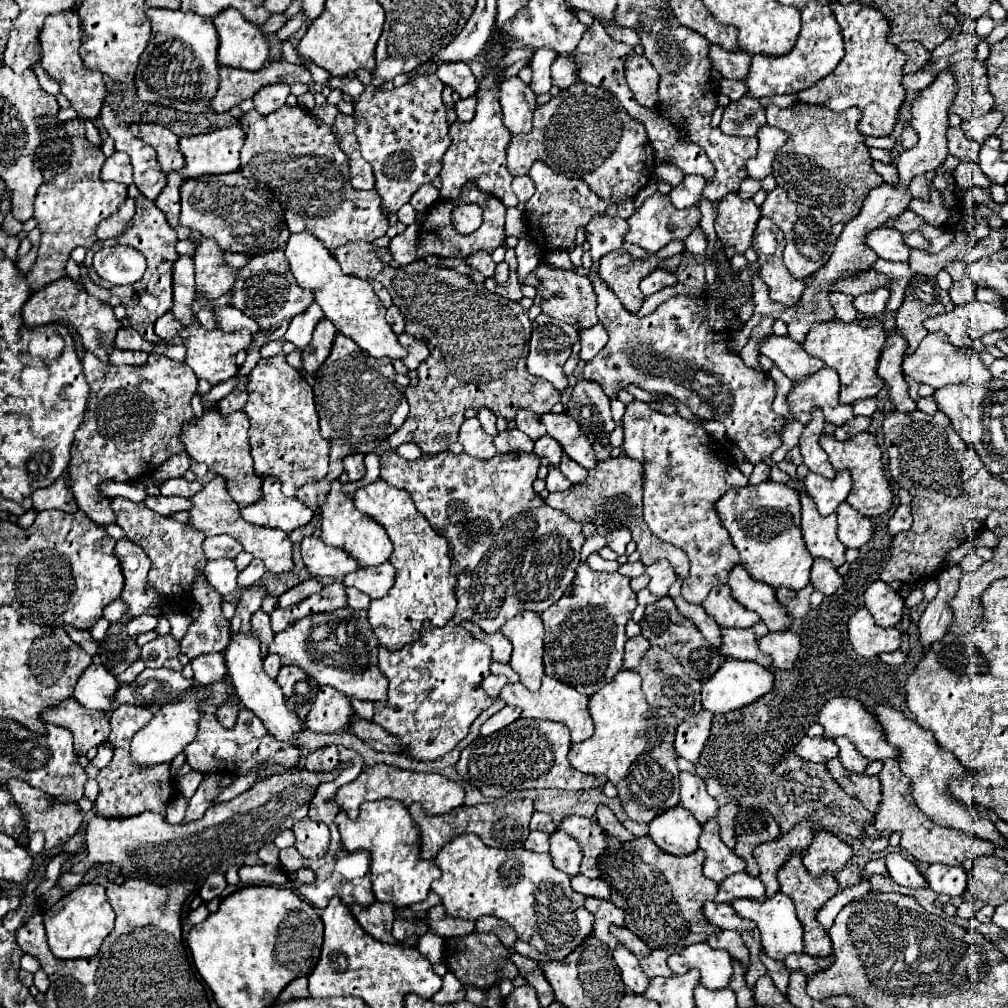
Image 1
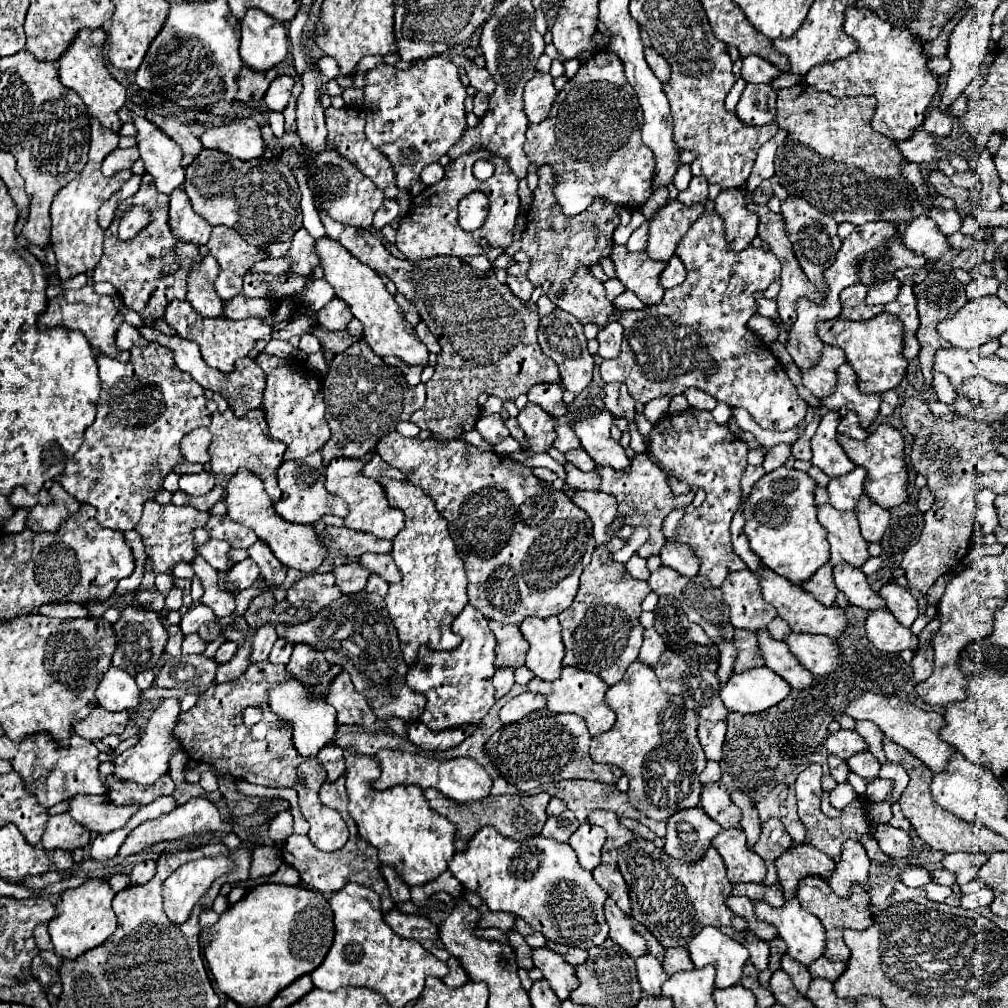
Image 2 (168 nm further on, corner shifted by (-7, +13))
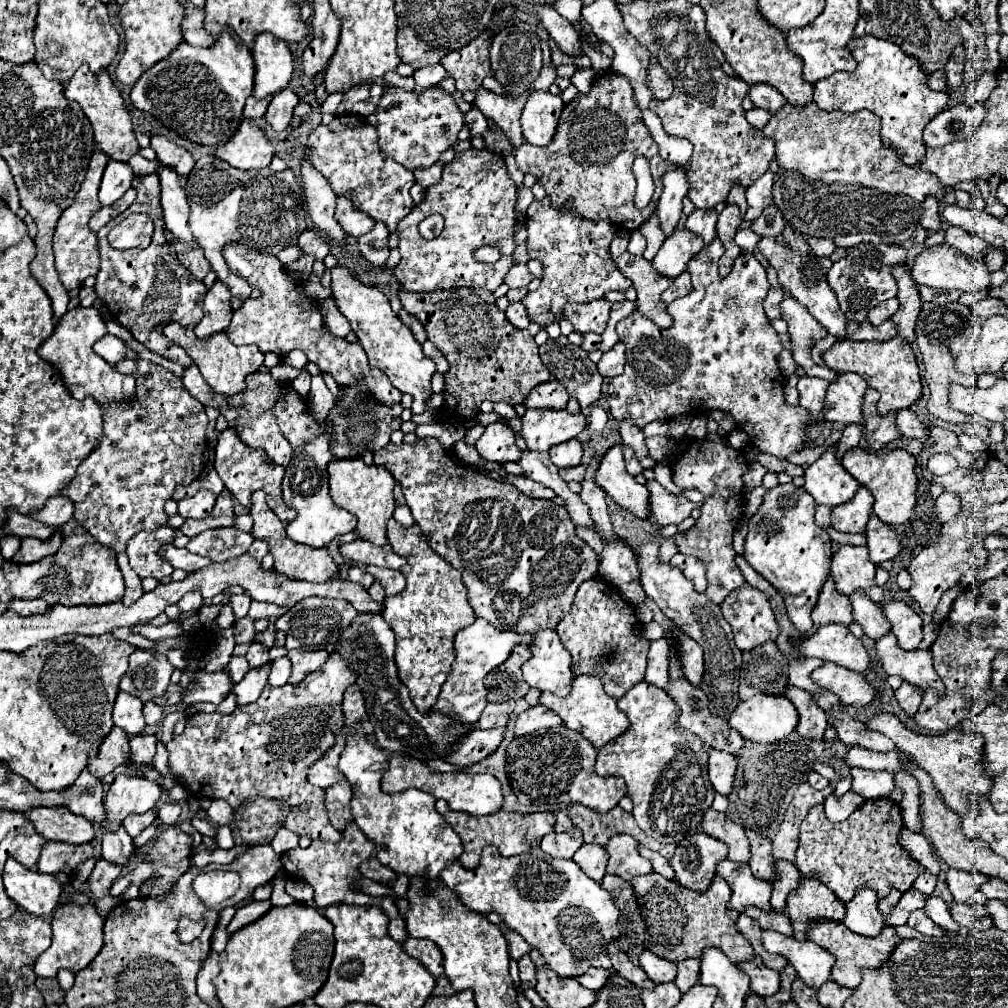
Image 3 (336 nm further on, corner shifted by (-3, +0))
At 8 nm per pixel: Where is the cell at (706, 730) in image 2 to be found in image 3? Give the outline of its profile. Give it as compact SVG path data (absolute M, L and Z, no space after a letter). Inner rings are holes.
M709 751L709 781L713 789L721 795L729 795L735 781L735 769L737 761L733 755L723 751Z

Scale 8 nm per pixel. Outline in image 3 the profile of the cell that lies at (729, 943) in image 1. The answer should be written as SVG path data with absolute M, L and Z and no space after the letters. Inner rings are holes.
M759 957L745 963L743 969L751 977L751 991L755 995L767 997L767 995L775 995L775 991L779 991L779 973L767 969Z

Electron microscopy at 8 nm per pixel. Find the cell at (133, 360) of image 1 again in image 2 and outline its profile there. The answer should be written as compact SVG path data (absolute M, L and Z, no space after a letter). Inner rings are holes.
M123 322L121 326L119 326L119 330L117 330L117 348L119 350L131 350L131 348L135 348L135 346L139 346L139 348L143 348L143 346L147 346L149 342L137 332L137 328L133 328L133 326L129 326L127 322Z

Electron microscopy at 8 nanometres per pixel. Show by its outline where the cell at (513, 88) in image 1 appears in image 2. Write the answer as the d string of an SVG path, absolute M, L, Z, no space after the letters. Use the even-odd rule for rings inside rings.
M535 72L535 76L525 84L523 90L523 108L529 122L541 122L547 118L551 104L557 96L551 74Z

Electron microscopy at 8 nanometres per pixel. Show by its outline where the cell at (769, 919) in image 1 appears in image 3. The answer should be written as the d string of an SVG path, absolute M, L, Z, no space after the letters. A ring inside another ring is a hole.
M763 931L763 945L767 951L783 955L811 989L819 989L831 977L835 957L813 941L797 941L777 931Z

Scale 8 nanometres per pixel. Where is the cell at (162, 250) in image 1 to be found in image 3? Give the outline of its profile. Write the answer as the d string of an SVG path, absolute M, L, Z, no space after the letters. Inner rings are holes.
M145 175L135 177L133 187L137 189L135 203L125 213L147 213L151 221L155 221L155 233L153 241L147 249L135 249L135 251L115 251L107 243L109 227L103 227L97 233L99 239L99 253L101 253L101 269L97 273L95 291L99 299L107 305L107 309L113 313L113 317L131 331L131 335L141 341L149 351L159 353L161 357L175 361L183 367L193 365L189 355L171 343L163 335L163 327L167 323L179 323L185 327L193 327L203 319L203 295L207 293L205 285L199 283L177 259L177 255L171 251L171 243L167 243L163 231L163 211L159 203L159 175Z

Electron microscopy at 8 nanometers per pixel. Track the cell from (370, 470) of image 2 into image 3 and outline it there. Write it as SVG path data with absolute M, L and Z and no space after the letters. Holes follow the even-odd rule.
M397 483L395 485L395 513L393 513L393 517L399 521L399 523L403 523L405 527L411 527L411 525L415 525L415 519L411 517L411 509L407 507L407 503L405 503L405 497L403 497L403 493L401 493L401 485Z

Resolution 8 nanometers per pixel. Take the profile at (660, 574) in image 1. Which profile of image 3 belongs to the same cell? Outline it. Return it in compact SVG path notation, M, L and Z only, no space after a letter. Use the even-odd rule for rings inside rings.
M677 553L671 561L669 561L673 567L679 567L681 571L683 571L683 575L689 579L689 581L693 581L693 585L695 585L695 591L699 591L699 593L705 593L705 589L707 589L707 577L705 577L705 567L703 567L703 563L699 561L699 559L695 559L695 557L689 557L689 555L683 555L683 553Z

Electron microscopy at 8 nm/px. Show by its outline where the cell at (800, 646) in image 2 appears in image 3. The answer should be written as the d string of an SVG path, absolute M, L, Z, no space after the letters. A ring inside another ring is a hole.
M825 663L815 669L811 677L819 687L833 691L843 705L867 705L875 697L875 689L867 683L865 675L843 669L835 663Z

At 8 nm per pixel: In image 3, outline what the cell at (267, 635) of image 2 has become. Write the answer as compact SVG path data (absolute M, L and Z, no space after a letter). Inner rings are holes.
M263 665L259 669L251 669L241 683L233 687L233 693L237 697L237 705L249 705L255 699L259 699L263 687L267 685L267 675L269 675L269 665Z

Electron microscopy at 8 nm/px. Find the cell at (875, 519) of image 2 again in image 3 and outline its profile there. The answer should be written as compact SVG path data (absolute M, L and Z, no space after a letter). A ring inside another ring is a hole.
M871 515L865 535L867 535L869 559L875 565L889 561L901 553L901 543L897 539L895 529L891 525L885 525L877 515Z

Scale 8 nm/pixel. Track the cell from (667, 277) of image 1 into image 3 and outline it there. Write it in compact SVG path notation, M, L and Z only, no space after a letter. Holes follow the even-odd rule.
M685 271L685 273L681 273L679 277L675 277L675 279L673 279L671 287L663 291L661 299L663 299L663 303L667 303L667 305L669 305L669 303L673 303L673 301L675 301L675 299L679 299L679 297L689 295L691 291L693 291L693 285L691 285L691 275Z

